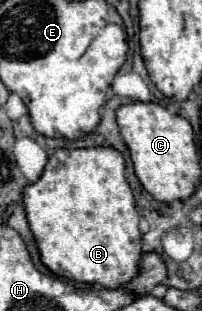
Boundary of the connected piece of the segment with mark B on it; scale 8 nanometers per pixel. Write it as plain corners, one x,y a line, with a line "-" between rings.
110,147
58,149
42,177
24,189
24,207
42,263
56,275
118,289
140,273
140,213
124,177
126,161

